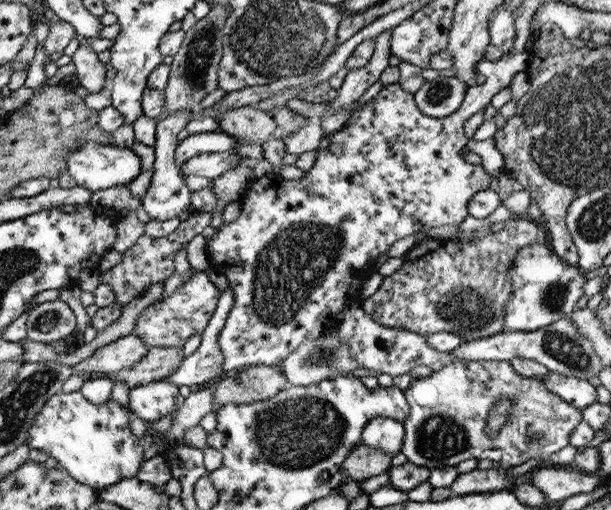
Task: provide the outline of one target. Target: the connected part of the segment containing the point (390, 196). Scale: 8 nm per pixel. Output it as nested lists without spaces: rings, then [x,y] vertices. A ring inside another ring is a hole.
[[[522,51],[514,55],[504,53],[502,57],[494,60],[494,62],[480,61],[476,64],[476,73],[484,76],[484,84],[468,87],[464,94],[464,103],[453,114],[445,118],[431,118],[421,114],[413,102],[413,95],[401,90],[398,83],[382,86],[378,94],[348,116],[348,120],[346,120],[341,130],[338,130],[335,134],[324,135],[321,138],[318,142],[318,147],[315,149],[316,159],[314,164],[308,171],[304,172],[304,176],[290,182],[280,176],[269,174],[254,179],[239,198],[241,204],[240,215],[234,222],[228,223],[225,226],[220,225],[217,233],[210,241],[205,242],[205,248],[208,251],[212,267],[219,268],[225,273],[227,286],[229,286],[233,298],[232,306],[219,332],[219,338],[216,340],[216,346],[218,346],[218,350],[220,350],[220,354],[223,357],[221,364],[222,372],[231,374],[254,365],[276,365],[277,362],[286,358],[286,355],[290,354],[294,348],[302,346],[302,342],[316,340],[316,337],[334,327],[341,310],[353,303],[356,292],[360,289],[361,281],[369,272],[369,260],[374,260],[377,256],[386,253],[391,244],[394,244],[396,240],[400,240],[400,238],[404,238],[404,236],[408,236],[413,232],[423,232],[429,228],[440,228],[444,224],[460,224],[466,218],[468,215],[468,200],[475,192],[488,189],[490,178],[493,178],[493,176],[484,172],[481,165],[471,165],[460,156],[460,150],[468,142],[468,139],[463,134],[464,122],[475,113],[478,113],[484,105],[488,105],[494,94],[507,88],[516,74],[526,71],[528,61],[528,51]]]

